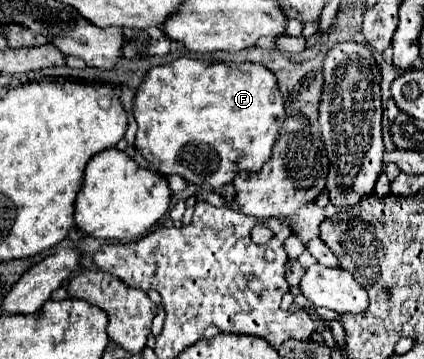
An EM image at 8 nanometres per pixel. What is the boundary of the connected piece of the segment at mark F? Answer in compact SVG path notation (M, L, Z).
M187 56L177 58L177 60L173 60L171 64L165 64L165 66L153 66L147 72L143 84L137 90L135 104L133 104L133 114L135 114L135 120L139 124L135 146L141 150L141 154L149 162L149 168L155 170L155 172L159 172L159 174L179 174L189 184L195 184L199 188L221 188L221 186L233 182L235 174L239 174L239 172L255 174L257 170L261 170L261 166L271 158L273 144L277 142L277 138L281 134L281 126L283 126L283 122L287 118L287 114L285 114L285 102L283 102L283 94L279 92L277 78L263 64L253 64L253 62L241 62L241 64L223 64L223 62L217 62L217 64L207 64L207 62L201 62L201 60L187 58Z

